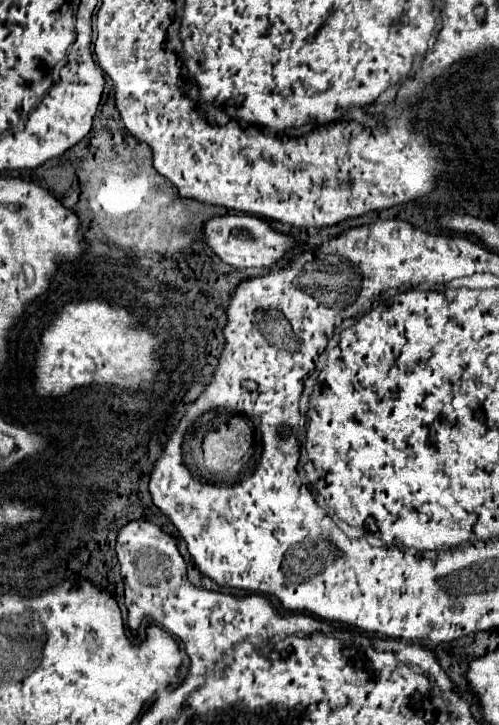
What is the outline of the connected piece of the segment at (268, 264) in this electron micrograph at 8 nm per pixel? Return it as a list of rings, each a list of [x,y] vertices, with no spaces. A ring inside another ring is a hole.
[[[228,214],[212,218],[204,224],[204,232],[212,252],[234,268],[274,268],[290,250],[298,246],[292,236],[274,230],[266,220],[250,214]]]

